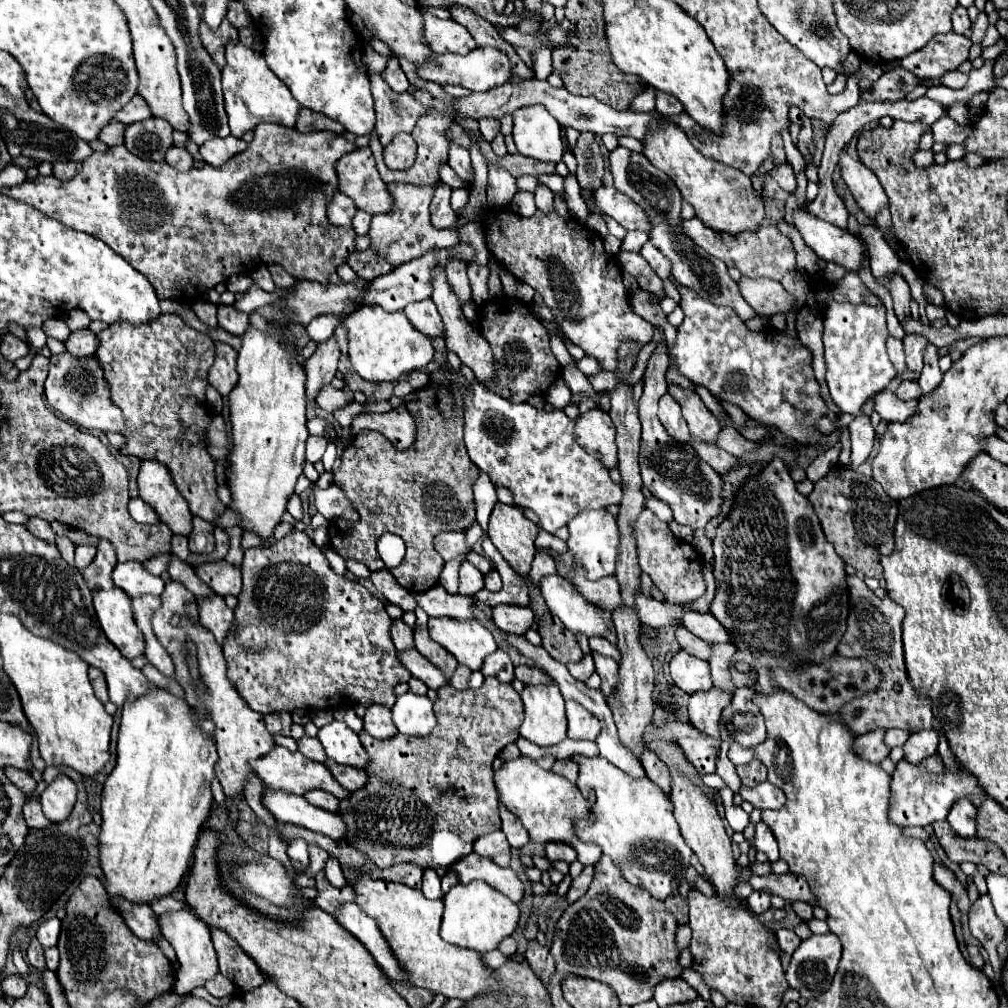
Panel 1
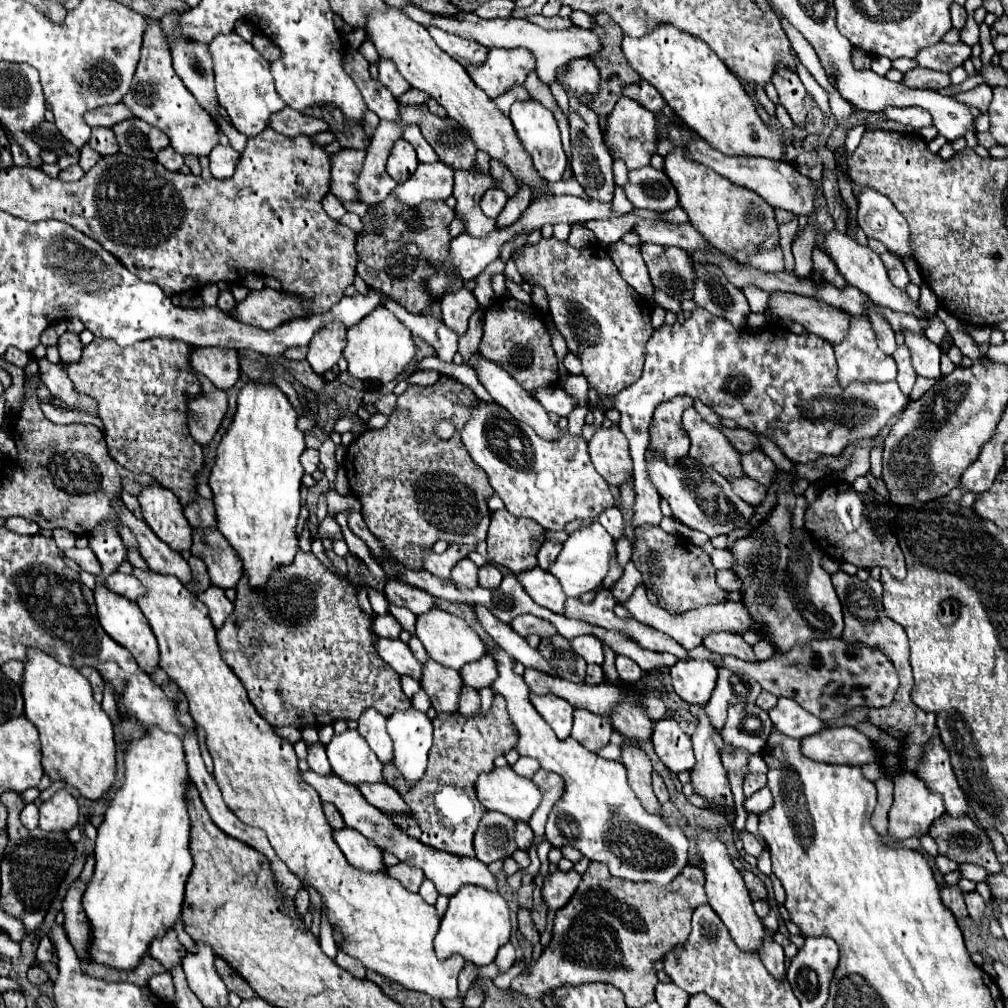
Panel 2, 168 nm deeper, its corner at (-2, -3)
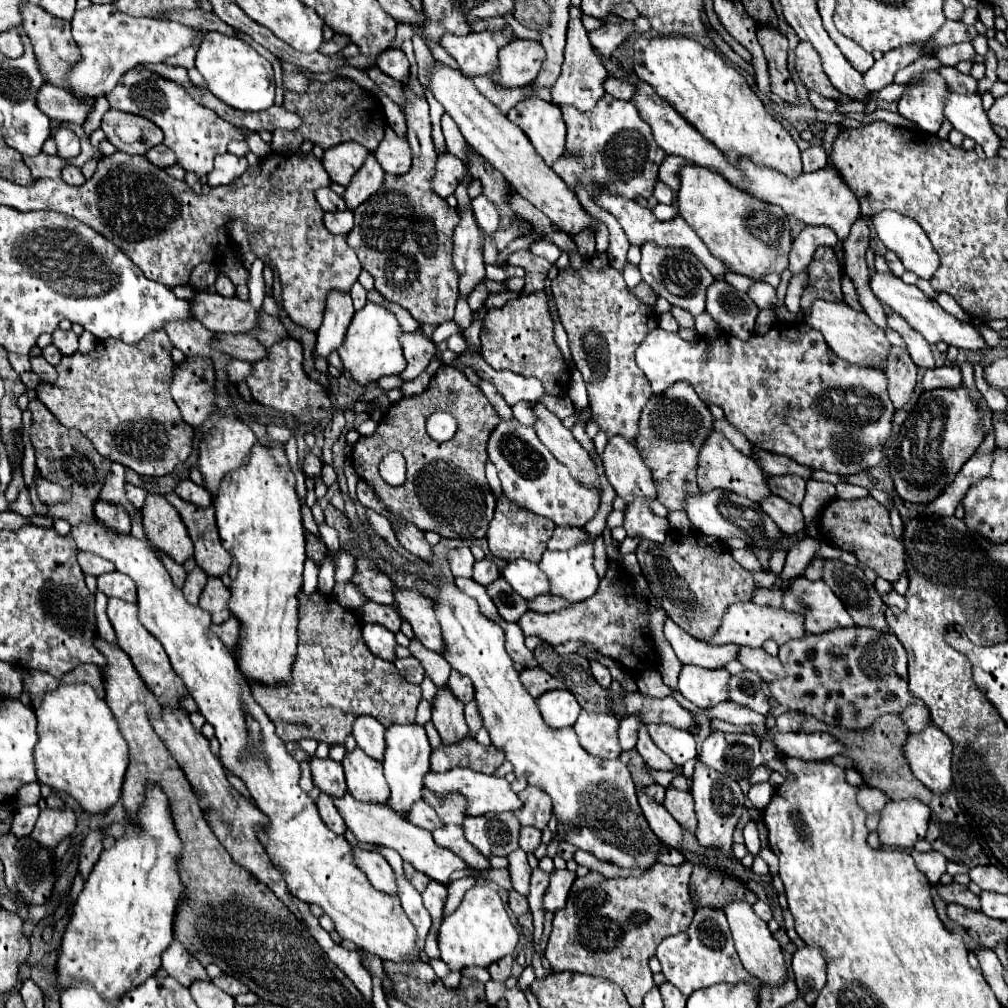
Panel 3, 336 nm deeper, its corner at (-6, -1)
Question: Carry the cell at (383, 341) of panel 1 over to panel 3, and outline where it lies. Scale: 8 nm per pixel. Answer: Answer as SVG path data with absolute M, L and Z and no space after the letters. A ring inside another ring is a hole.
M367 303L363 309L359 309L349 325L349 331L345 335L343 347L339 347L339 357L343 361L343 367L353 373L353 379L361 385L367 385L371 381L377 381L379 377L401 373L407 365L403 347L399 341L401 325L395 319L393 313L385 311L381 305Z

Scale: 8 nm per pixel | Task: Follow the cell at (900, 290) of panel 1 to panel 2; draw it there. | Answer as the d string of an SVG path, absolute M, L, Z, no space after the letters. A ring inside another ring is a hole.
M885 251L885 253L881 255L881 259L883 259L883 265L885 265L887 271L889 271L891 283L897 285L899 289L905 289L907 283L909 283L909 275L907 275L907 271L905 271L903 261L899 261L899 257L895 257L895 255L889 253L889 251Z

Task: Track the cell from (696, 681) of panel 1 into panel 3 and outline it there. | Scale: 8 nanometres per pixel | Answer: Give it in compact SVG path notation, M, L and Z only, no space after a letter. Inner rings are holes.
M683 665L679 673L679 693L699 709L709 709L727 699L727 679L729 671L725 669Z

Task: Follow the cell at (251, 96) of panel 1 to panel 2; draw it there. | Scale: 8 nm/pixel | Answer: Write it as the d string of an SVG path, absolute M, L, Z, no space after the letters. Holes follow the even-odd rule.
M237 33L217 35L209 43L209 53L215 69L217 99L221 107L229 113L233 127L247 137L259 135L267 127L271 113L277 113L285 107L285 103L279 99L275 91L273 77L269 71L269 61L263 59L259 51L255 51L255 47L243 41Z

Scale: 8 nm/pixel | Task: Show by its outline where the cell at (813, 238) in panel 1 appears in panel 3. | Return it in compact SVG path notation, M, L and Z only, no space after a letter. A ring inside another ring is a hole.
M875 271L871 275L871 289L873 289L873 293L877 295L877 299L881 303L885 303L895 313L899 313L929 343L935 345L937 341L945 341L947 345L955 345L955 347L963 347L963 349L971 349L971 351L985 351L987 349L987 343L981 339L981 335L977 333L977 329L971 323L963 323L963 321L955 319L953 315L949 315L947 311L943 311L937 305L935 299L929 299L915 285L907 285L907 283L903 283L899 277L895 277L891 273L879 273L879 271Z

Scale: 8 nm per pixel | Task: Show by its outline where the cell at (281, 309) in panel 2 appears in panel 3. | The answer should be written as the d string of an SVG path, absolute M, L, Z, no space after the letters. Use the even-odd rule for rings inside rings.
M201 291L191 303L195 303L195 319L215 333L245 333L261 323L261 309L255 309L249 299L225 299Z

